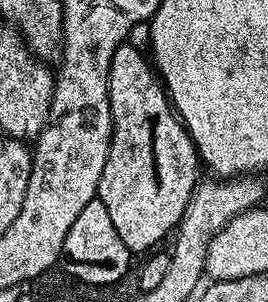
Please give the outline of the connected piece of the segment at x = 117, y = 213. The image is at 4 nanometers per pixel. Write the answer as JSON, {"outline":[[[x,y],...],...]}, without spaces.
{"outline":[[[130,41],[122,43],[112,57],[112,65],[110,66],[110,112],[114,118],[114,131],[110,134],[108,161],[104,161],[104,173],[100,177],[97,198],[101,199],[104,209],[108,209],[109,215],[112,216],[112,225],[116,225],[116,233],[120,233],[120,241],[124,241],[126,248],[132,253],[138,253],[138,251],[146,253],[151,249],[157,248],[159,244],[161,244],[158,242],[160,242],[169,231],[171,234],[171,232],[177,228],[179,221],[182,220],[182,214],[188,205],[190,194],[194,192],[194,188],[200,179],[200,176],[198,176],[200,160],[198,150],[194,148],[194,142],[190,139],[190,134],[186,131],[186,126],[184,126],[182,120],[178,118],[178,113],[175,111],[174,105],[171,103],[161,79],[158,78],[157,70],[152,66],[151,60],[147,58],[147,56],[145,59],[132,44],[133,42]]]}

